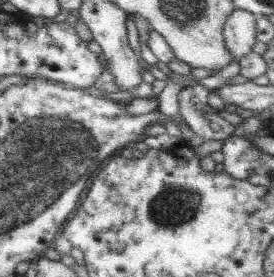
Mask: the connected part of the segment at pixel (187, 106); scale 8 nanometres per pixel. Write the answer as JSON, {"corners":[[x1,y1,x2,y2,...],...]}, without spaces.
{"corners":[[199,83,182,88,178,95,180,115,203,140,225,140,233,134,235,126,209,105,209,93,210,90]]}

